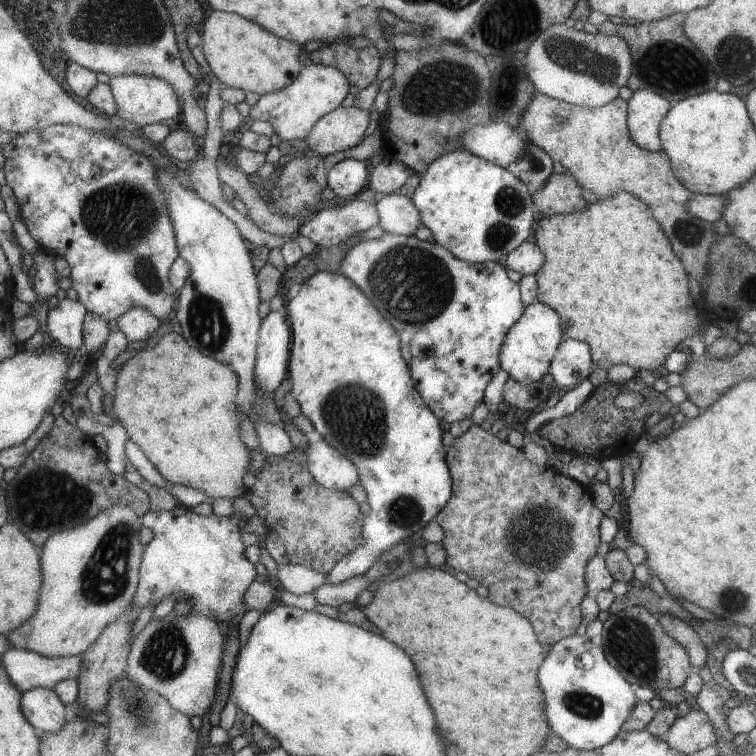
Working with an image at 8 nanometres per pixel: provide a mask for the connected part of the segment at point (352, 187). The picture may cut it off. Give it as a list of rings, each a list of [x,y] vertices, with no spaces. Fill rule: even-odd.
[[[344,159],[334,164],[327,173],[327,186],[342,202],[347,196],[358,194],[368,180],[368,168],[358,159]]]

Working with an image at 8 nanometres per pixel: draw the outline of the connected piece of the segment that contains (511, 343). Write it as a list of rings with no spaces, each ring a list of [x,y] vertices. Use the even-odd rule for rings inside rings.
[[[535,301],[526,306],[526,311],[519,319],[519,323],[507,333],[507,337],[503,341],[499,355],[502,370],[520,384],[540,381],[549,373],[551,361],[563,340],[563,324],[559,314],[556,314],[550,306]]]

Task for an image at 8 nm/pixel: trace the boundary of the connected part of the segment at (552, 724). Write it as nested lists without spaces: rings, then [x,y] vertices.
[[[576,632],[547,649],[544,663],[536,674],[550,732],[581,751],[610,744],[638,703],[635,686],[616,670],[602,649],[594,646],[587,635],[580,636]]]

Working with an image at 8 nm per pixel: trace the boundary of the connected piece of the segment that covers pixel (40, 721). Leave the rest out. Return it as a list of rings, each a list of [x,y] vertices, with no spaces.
[[[36,687],[23,696],[24,714],[41,733],[58,732],[69,719],[67,707],[51,688]]]

